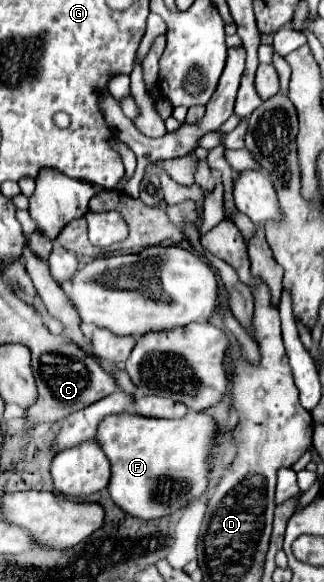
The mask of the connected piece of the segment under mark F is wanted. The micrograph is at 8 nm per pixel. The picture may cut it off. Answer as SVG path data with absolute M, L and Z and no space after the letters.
M196 411L186 413L182 419L152 419L134 413L106 417L98 427L96 439L112 465L112 477L108 485L112 501L128 515L140 519L158 519L184 509L190 499L198 499L208 487L208 475L220 445L220 433L220 425L214 421L214 417Z

